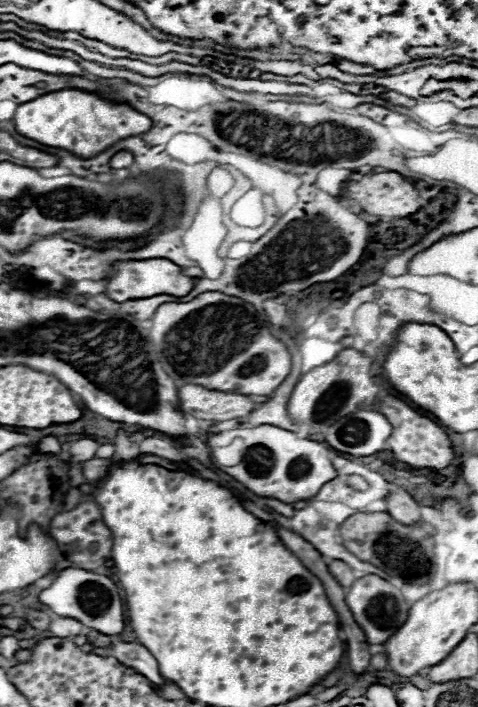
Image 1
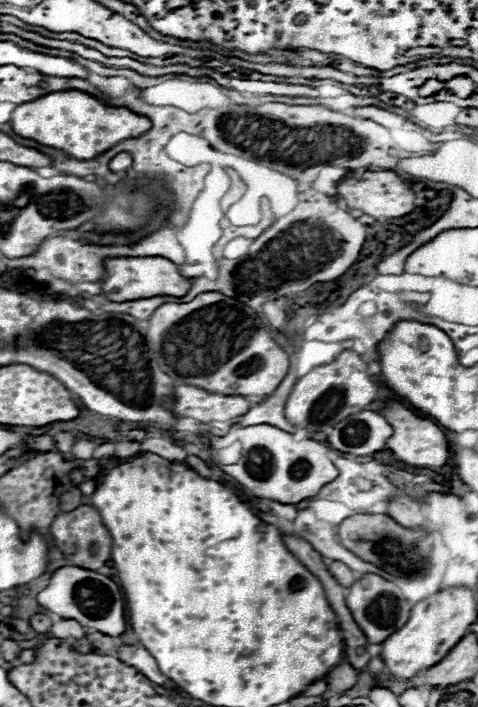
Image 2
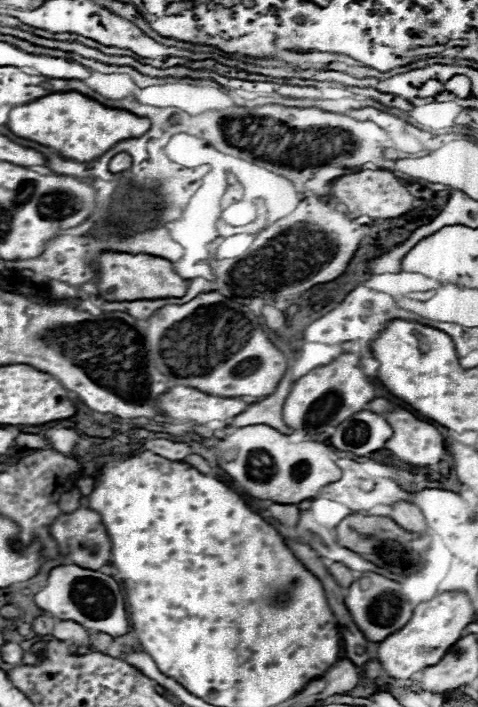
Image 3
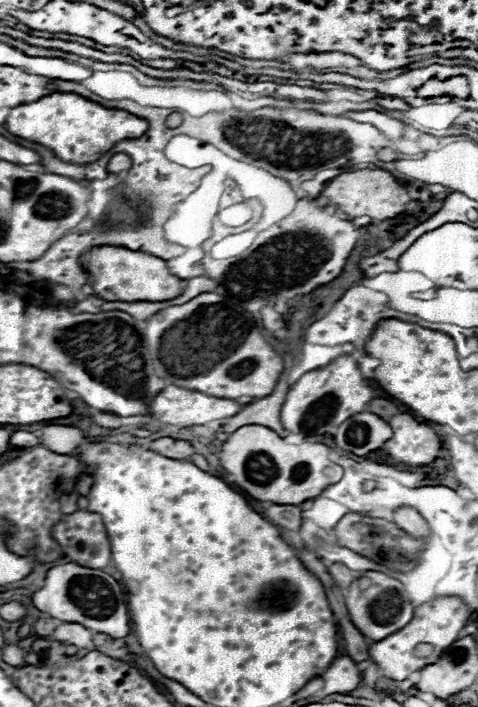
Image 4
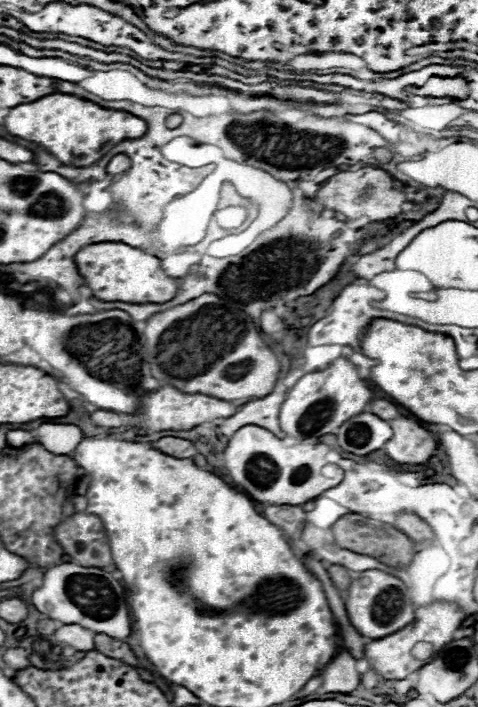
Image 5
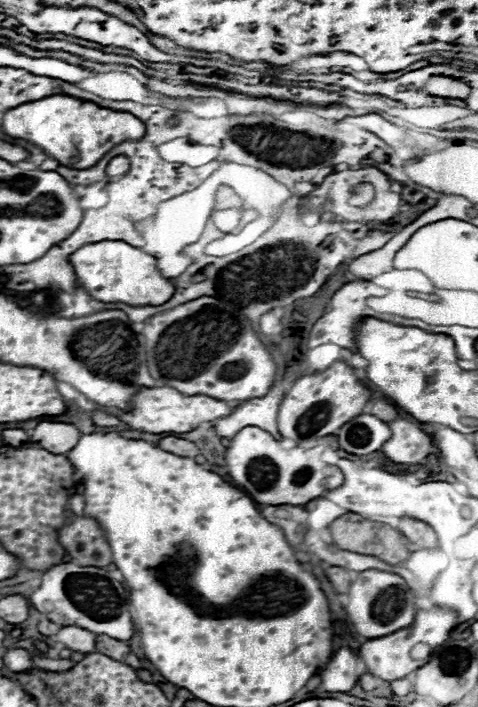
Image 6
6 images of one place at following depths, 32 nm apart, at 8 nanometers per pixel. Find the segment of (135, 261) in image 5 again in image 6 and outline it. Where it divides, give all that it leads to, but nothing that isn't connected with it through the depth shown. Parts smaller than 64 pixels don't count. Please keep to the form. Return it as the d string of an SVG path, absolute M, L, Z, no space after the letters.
M98 242L78 248L70 258L76 282L84 288L90 298L98 302L122 302L122 304L164 304L174 294L174 284L160 276L156 258L126 244L126 242Z

